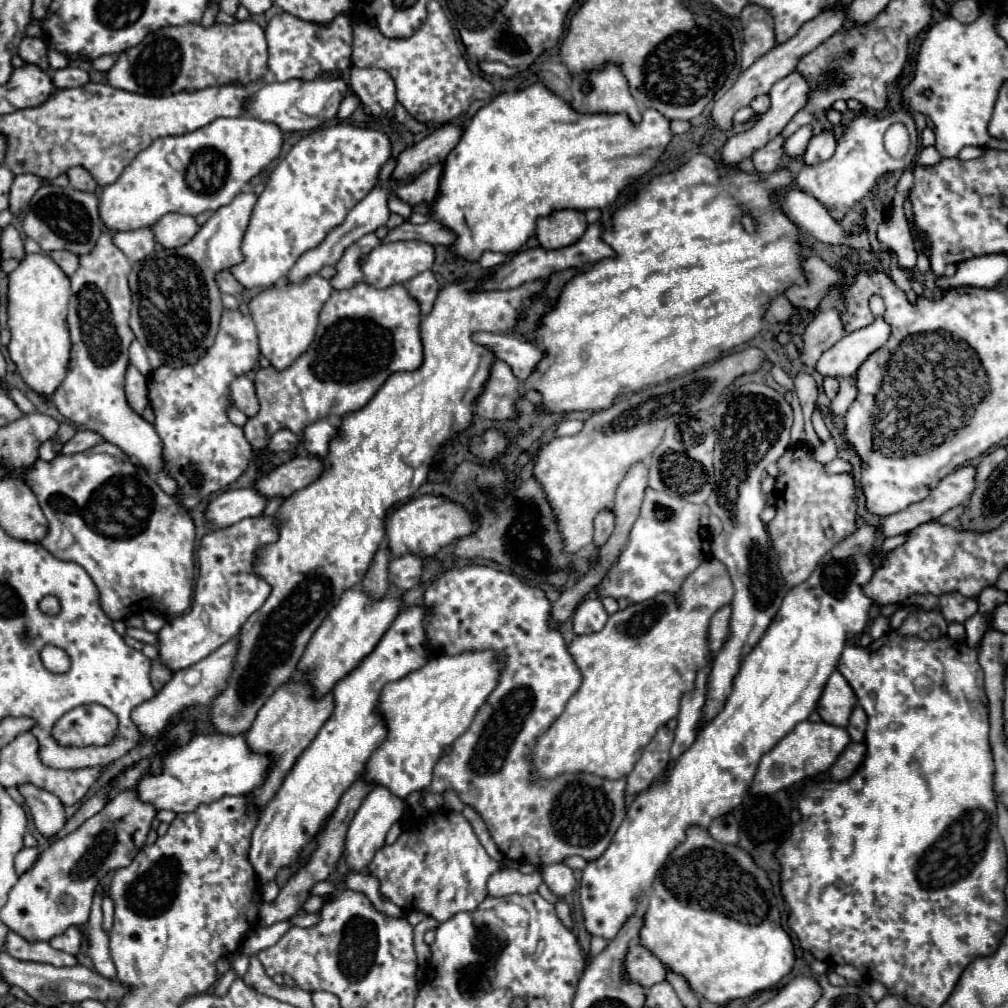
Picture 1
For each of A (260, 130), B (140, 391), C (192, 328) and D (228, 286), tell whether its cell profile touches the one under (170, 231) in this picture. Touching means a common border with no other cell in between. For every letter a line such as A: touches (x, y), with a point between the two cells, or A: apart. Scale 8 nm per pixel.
A: touches (173, 212)
B: apart
C: touches (178, 246)
D: apart

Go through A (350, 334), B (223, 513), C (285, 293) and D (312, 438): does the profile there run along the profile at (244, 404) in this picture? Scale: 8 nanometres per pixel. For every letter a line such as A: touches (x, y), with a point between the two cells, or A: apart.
A: touches (257, 398)
B: apart
C: apart
D: apart

